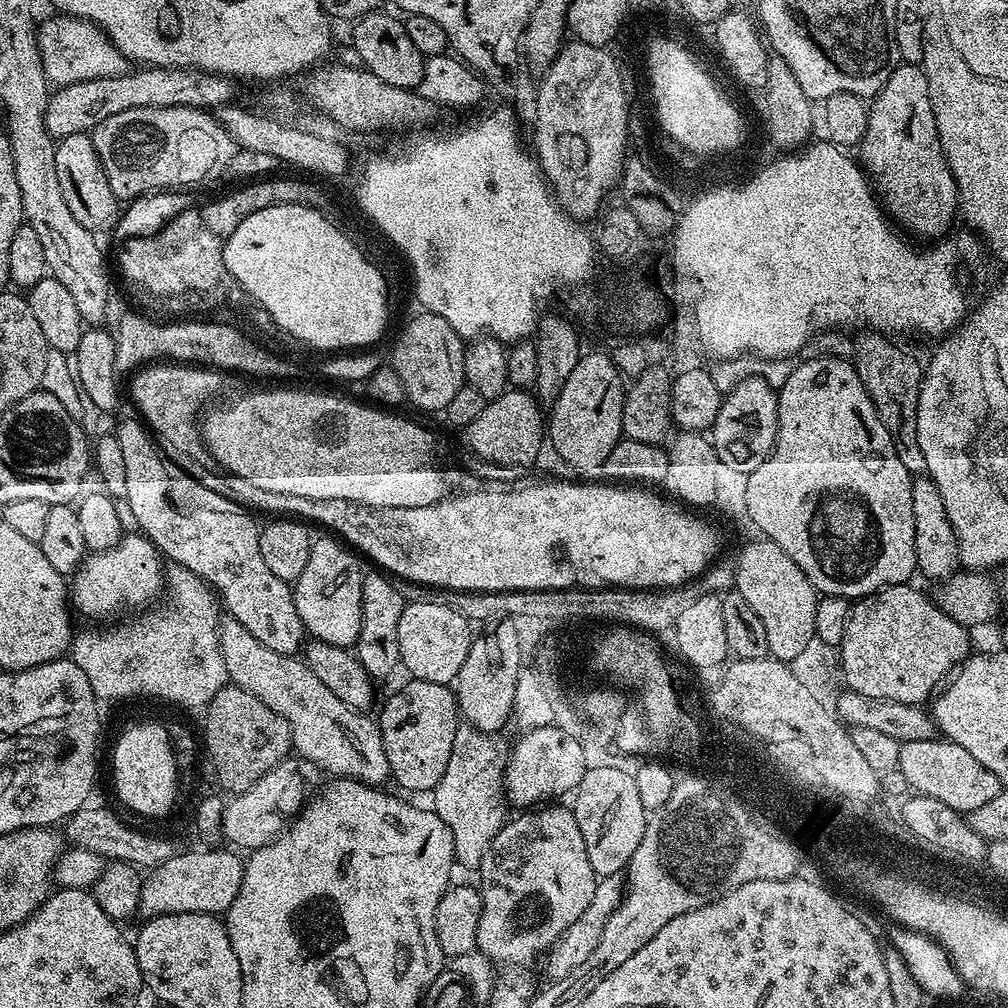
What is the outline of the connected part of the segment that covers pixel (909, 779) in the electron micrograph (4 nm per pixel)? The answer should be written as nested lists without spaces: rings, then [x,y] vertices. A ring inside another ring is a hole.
[[[937,738],[906,742],[900,745],[896,766],[913,793],[938,798],[938,802],[946,802],[946,806],[961,814],[977,810],[1002,791],[1000,779],[952,740]]]

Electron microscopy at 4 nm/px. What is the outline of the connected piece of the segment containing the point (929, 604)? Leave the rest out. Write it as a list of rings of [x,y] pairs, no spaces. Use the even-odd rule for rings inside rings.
[[[911,583],[891,584],[869,596],[859,597],[849,607],[846,632],[842,634],[842,642],[838,646],[838,672],[844,675],[848,683],[845,685],[851,691],[866,694],[866,698],[920,706],[968,659],[969,629],[946,615],[931,595],[923,596],[912,587]]]

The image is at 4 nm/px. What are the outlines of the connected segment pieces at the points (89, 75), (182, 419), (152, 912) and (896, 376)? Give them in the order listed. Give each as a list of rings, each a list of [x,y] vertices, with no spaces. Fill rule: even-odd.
[[[52,14],[48,21],[39,25],[36,41],[42,58],[44,73],[49,85],[63,86],[74,82],[86,82],[94,78],[114,78],[123,72],[129,71],[129,61],[117,50],[114,42],[94,22],[83,20],[77,16],[66,16],[63,14]]]
[[[155,362],[140,368],[131,378],[132,400],[140,407],[143,423],[174,451],[192,460],[205,459],[202,428],[198,423],[200,407],[223,390],[225,373],[191,362]]]
[[[192,850],[190,852],[176,852],[173,856],[151,869],[141,881],[139,896],[139,913],[146,918],[161,916],[168,913],[210,913],[218,916],[228,911],[234,898],[241,888],[244,877],[243,859],[236,856],[235,851],[226,850]]]
[[[868,335],[872,336],[855,341],[854,363],[858,378],[862,378],[862,386],[866,386],[866,394],[870,394],[874,410],[878,410],[878,418],[882,418],[882,426],[890,430],[890,442],[894,442],[894,450],[902,466],[906,466],[906,470],[913,474],[924,474],[926,458],[918,443],[918,394],[924,377],[921,361],[916,361],[906,349],[896,345],[899,343],[895,339],[887,335]]]

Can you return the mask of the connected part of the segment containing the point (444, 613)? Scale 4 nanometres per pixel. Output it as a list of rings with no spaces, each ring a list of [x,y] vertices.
[[[435,599],[405,603],[402,618],[398,618],[398,650],[400,664],[411,679],[451,685],[470,654],[474,639],[473,625],[457,610],[437,604]]]

